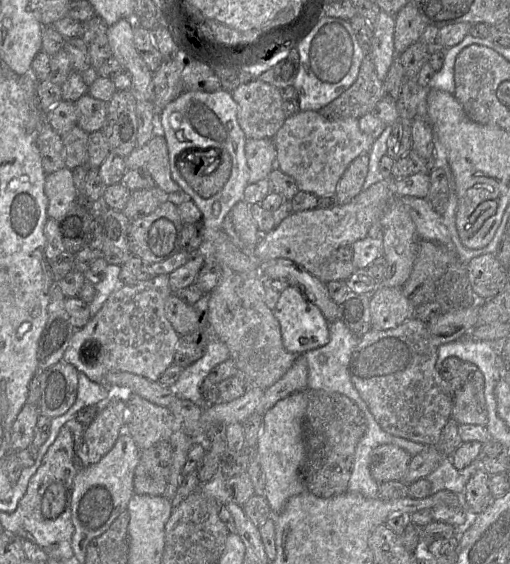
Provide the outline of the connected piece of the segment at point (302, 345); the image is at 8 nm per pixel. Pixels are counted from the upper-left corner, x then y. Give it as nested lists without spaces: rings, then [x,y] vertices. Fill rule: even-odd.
[[[288,286],[280,292],[273,313],[279,321],[285,349],[295,355],[320,348],[330,340],[329,322],[296,287]]]

